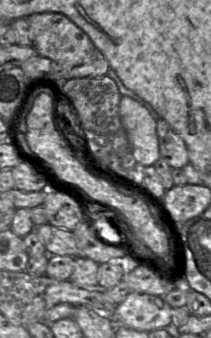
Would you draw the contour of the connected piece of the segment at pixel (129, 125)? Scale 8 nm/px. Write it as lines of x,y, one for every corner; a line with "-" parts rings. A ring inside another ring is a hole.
122,95
119,104
121,123
134,158
143,166
153,166
160,158
157,121
134,99

